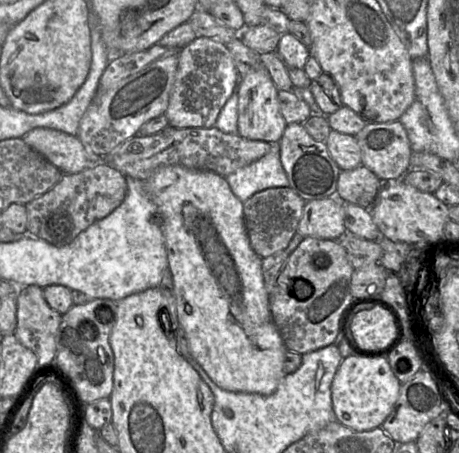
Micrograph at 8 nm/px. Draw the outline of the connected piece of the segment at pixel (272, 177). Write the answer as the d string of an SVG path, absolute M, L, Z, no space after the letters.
M269 144L269 152L262 158L224 177L232 193L241 202L264 189L289 187L287 175L280 161L280 144Z

